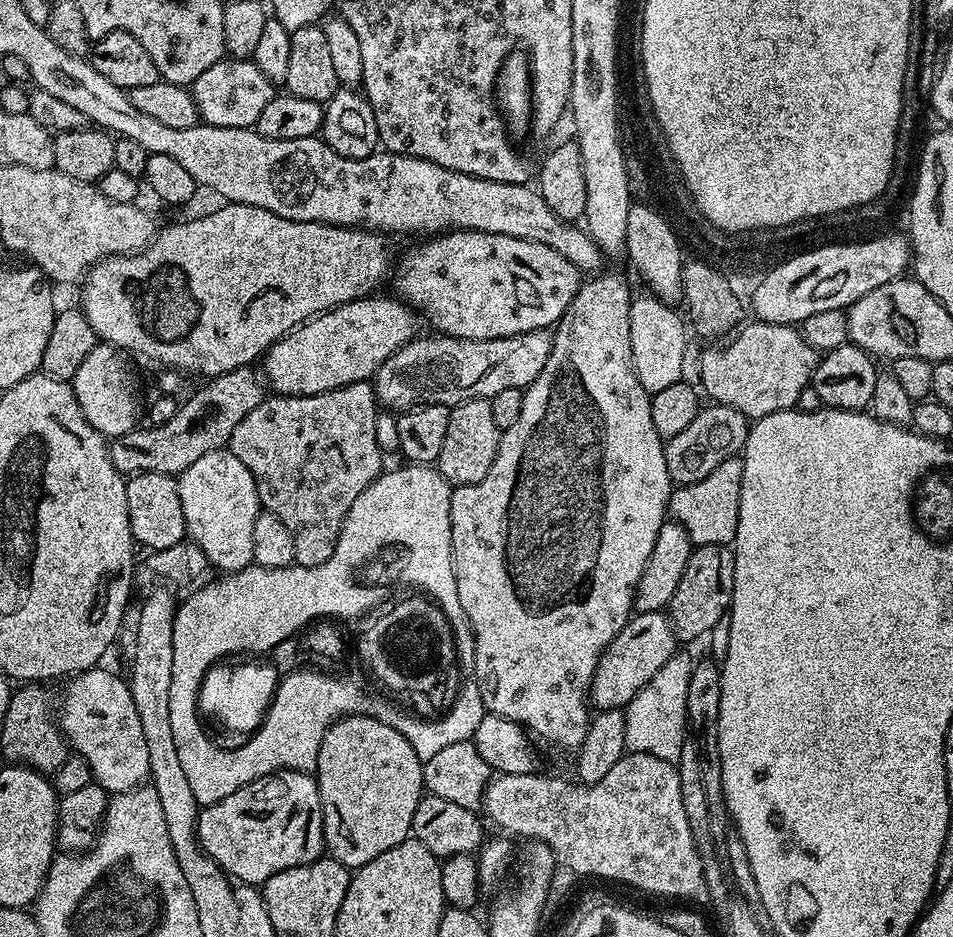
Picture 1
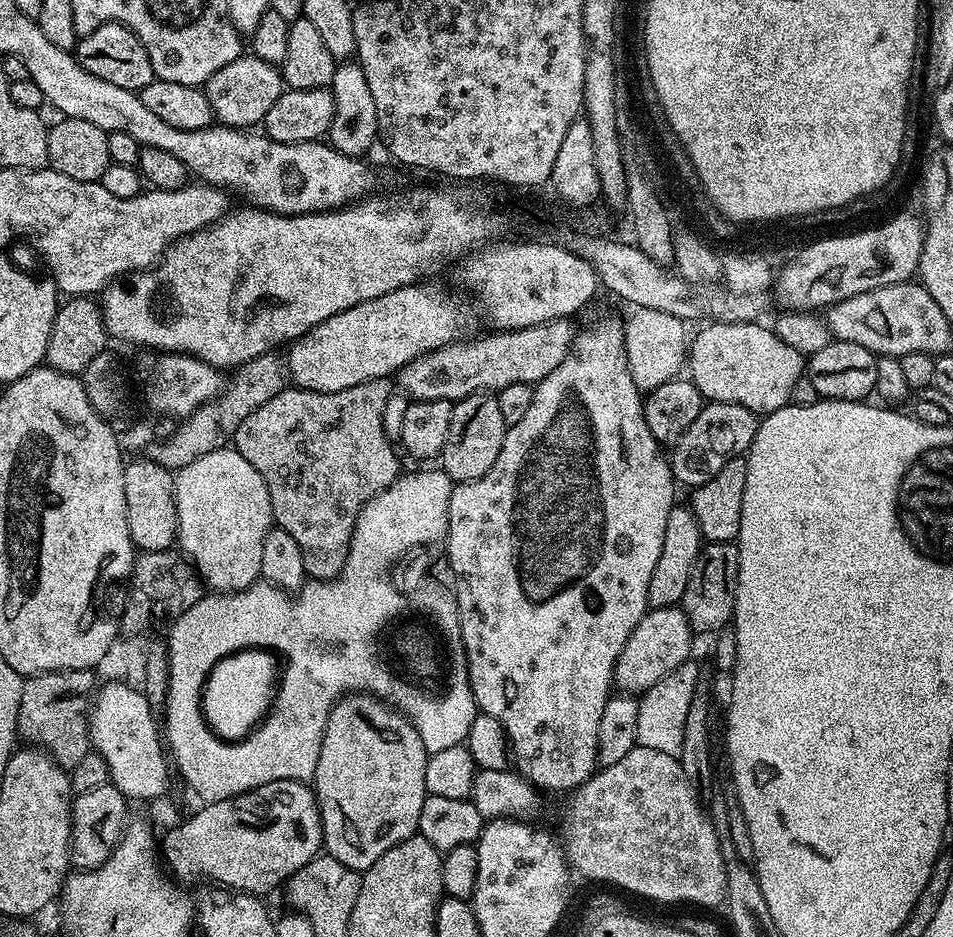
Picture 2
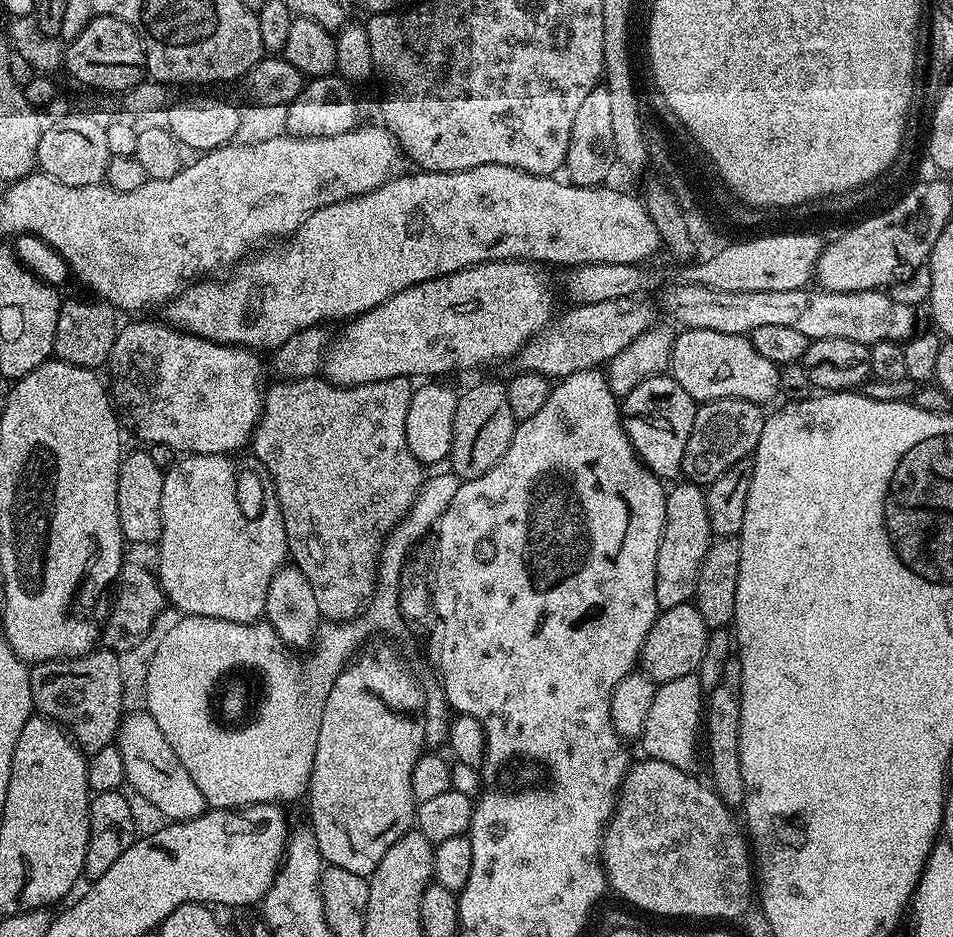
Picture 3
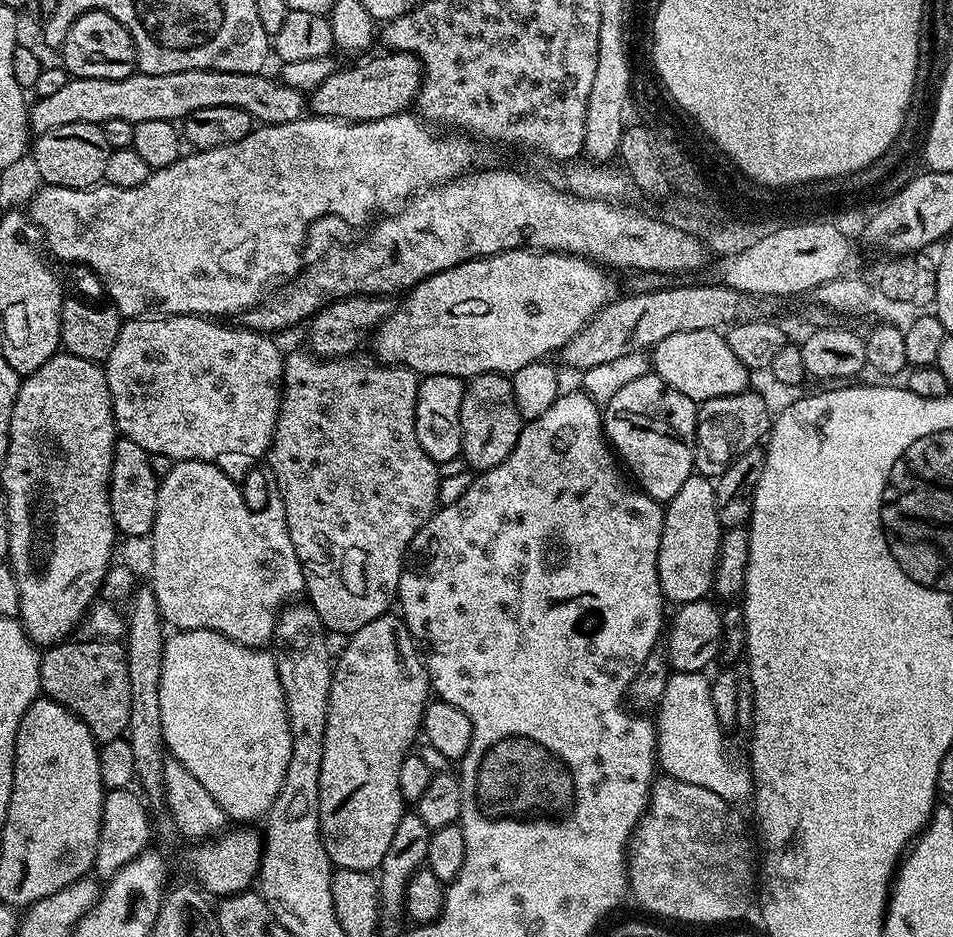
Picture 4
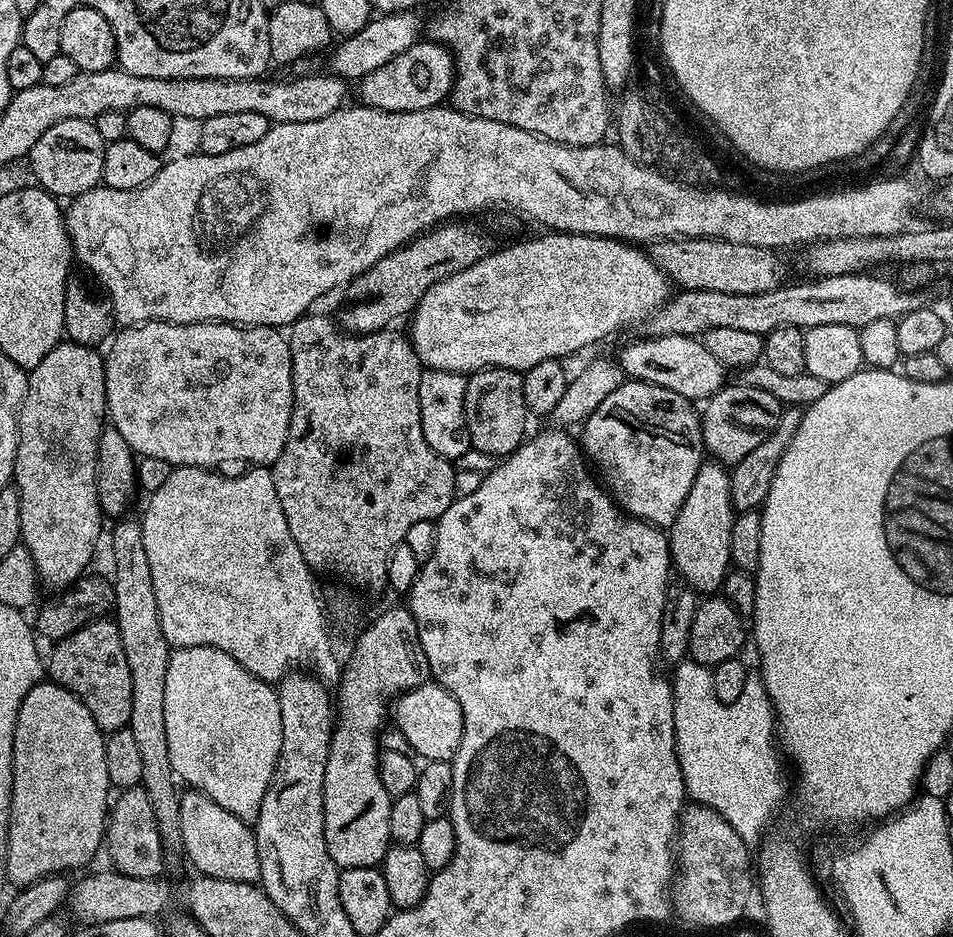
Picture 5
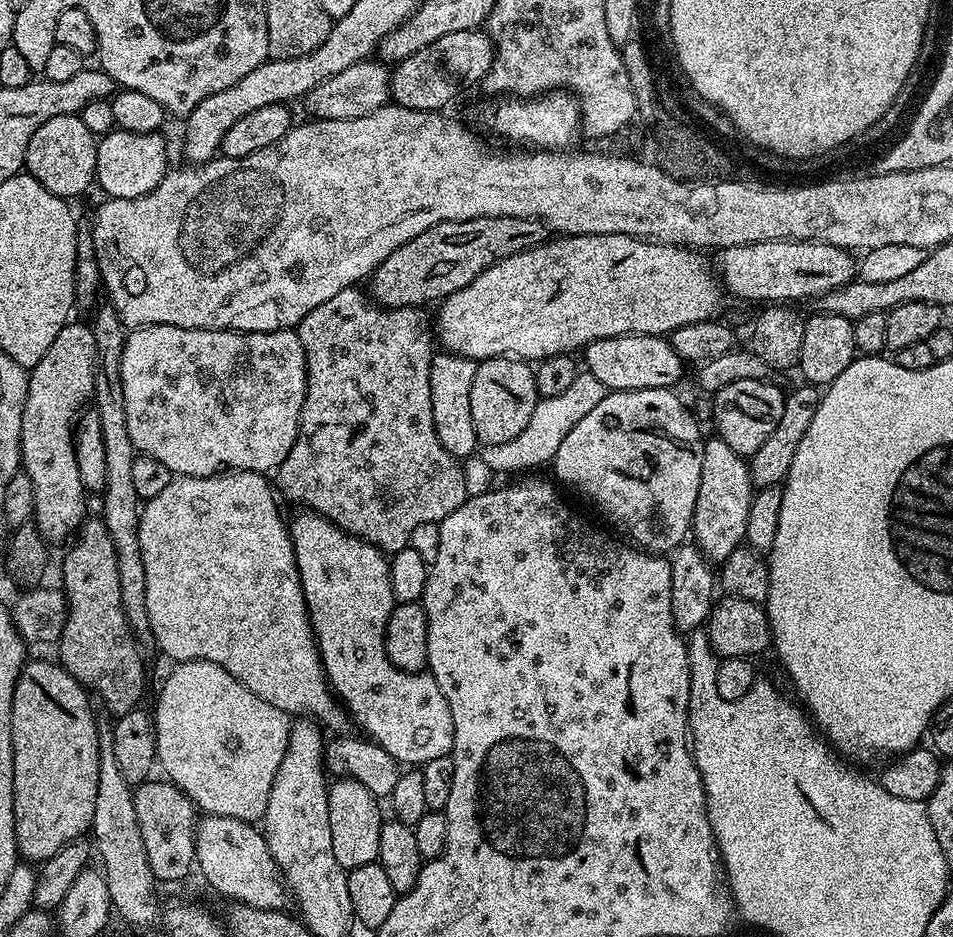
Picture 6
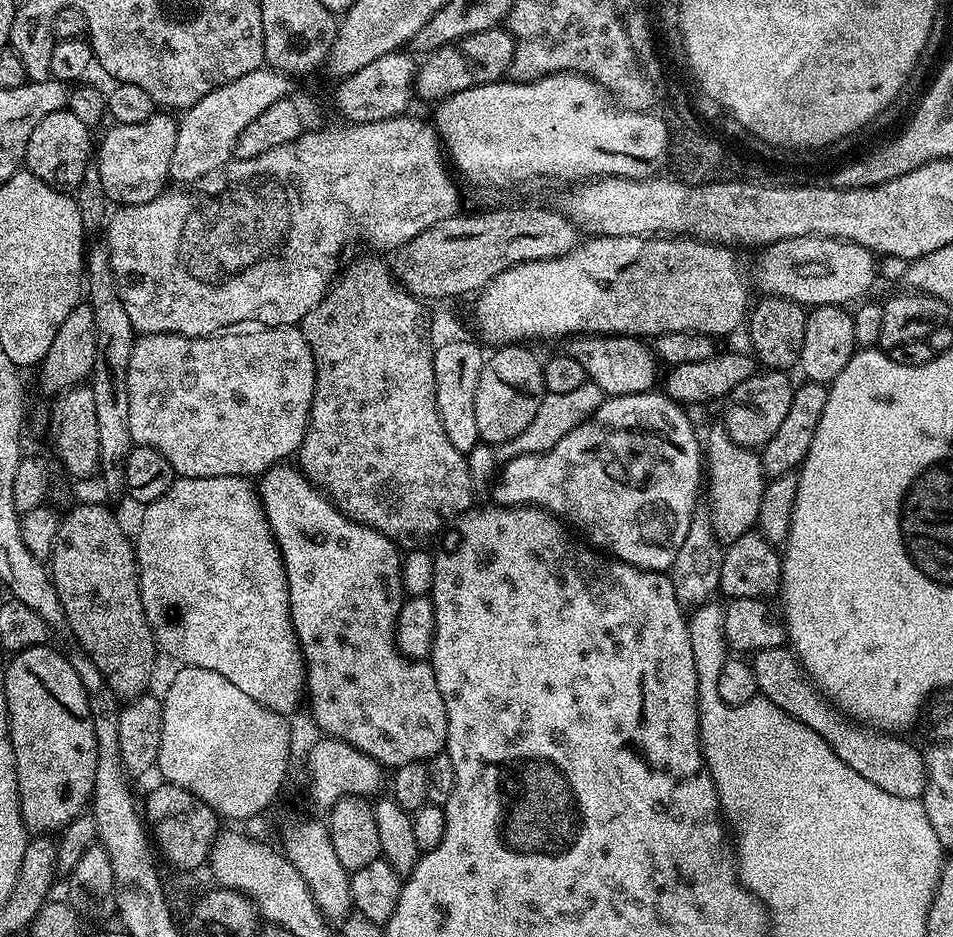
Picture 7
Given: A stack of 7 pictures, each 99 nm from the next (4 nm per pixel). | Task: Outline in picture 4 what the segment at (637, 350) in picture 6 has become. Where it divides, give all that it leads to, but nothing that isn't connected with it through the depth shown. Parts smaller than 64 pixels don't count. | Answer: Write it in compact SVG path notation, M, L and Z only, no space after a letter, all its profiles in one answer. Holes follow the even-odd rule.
M716 330L675 332L670 334L670 338L662 338L662 342L651 349L650 364L655 375L674 386L674 390L686 394L686 398L697 402L738 394L749 387L750 369L740 361L738 354L734 354L734 350L730 350L727 339Z

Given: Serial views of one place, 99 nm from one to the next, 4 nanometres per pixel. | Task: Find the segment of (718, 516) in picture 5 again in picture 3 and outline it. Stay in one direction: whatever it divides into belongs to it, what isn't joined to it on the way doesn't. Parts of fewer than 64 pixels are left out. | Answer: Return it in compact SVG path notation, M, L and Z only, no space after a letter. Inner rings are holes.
M683 482L666 492L666 522L662 542L658 546L656 567L657 609L673 608L689 603L696 595L698 574L706 558L706 550L712 544L714 533L708 517L708 498L701 485Z

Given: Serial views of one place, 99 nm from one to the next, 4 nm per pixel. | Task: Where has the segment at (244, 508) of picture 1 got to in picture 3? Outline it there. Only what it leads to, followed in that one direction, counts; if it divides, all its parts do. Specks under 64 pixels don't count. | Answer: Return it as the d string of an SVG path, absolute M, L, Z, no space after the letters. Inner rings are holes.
M185 455L167 469L162 482L162 534L158 581L167 603L184 616L209 616L239 624L254 624L264 616L266 594L279 568L285 567L288 539L271 482L264 484L264 509L251 520L236 501L236 472L227 455Z

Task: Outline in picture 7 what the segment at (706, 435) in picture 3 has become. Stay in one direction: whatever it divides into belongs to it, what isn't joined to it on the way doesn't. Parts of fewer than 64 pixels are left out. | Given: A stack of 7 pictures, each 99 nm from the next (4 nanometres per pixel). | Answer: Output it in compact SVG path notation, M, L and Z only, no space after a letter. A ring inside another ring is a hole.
M760 370L742 386L738 386L726 398L723 405L724 417L722 423L724 429L744 448L753 450L759 449L778 431L778 426L782 426L782 418L786 418L786 413L790 410L790 402L794 391L794 383L787 371L784 370Z

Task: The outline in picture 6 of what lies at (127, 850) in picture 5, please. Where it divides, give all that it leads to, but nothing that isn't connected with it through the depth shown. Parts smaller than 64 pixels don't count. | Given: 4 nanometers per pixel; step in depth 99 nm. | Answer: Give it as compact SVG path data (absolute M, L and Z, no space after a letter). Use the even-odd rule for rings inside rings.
M149 778L143 784L135 785L134 814L138 816L138 830L142 834L142 846L146 848L146 858L150 862L150 870L157 881L180 880L188 871L193 871L196 863L196 825L198 809L192 799L179 786L167 779Z

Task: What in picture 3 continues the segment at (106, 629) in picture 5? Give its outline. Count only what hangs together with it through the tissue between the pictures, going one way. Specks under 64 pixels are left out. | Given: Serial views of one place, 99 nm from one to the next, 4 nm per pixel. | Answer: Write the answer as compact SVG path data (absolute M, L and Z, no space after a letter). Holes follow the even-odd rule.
M93 650L87 656L47 660L41 664L31 665L28 677L33 709L39 715L55 720L61 728L67 730L85 753L91 754L102 750L117 739L120 721L126 712L126 672L117 653Z

